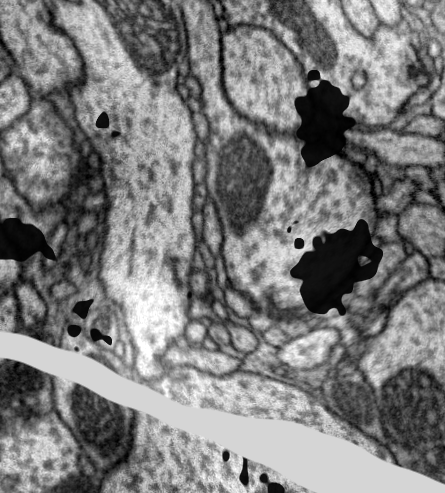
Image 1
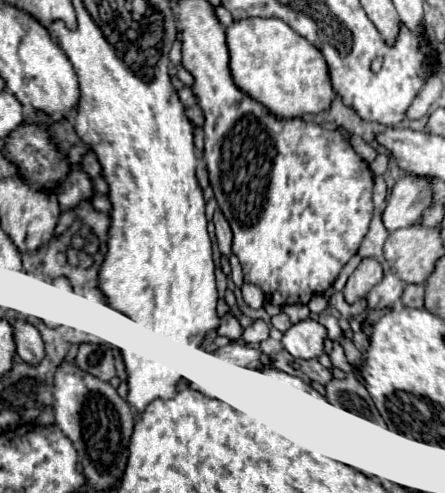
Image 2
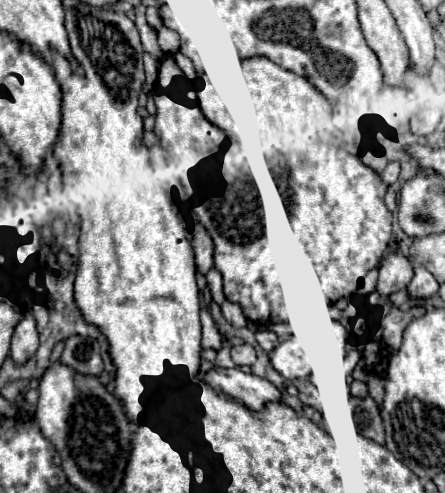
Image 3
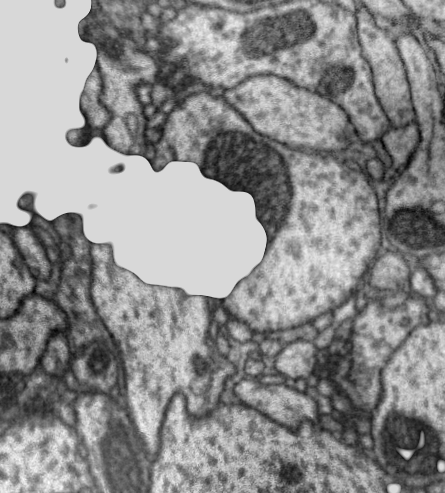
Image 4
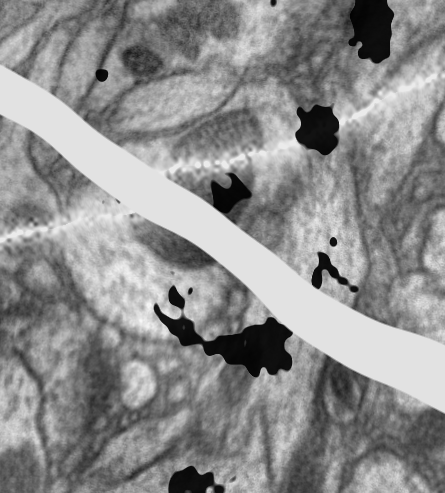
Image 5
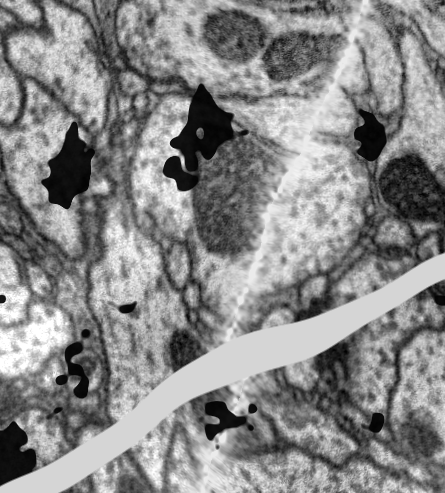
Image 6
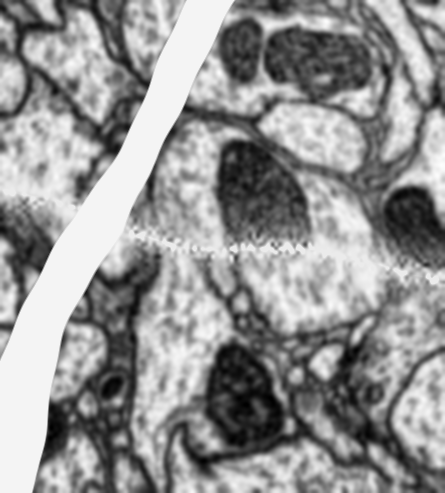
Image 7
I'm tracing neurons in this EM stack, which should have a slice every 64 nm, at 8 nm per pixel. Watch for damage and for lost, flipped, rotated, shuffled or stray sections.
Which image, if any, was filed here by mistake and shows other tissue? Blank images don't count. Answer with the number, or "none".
none

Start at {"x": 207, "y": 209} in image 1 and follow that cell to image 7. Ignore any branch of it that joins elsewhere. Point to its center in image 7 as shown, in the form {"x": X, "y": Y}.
{"x": 222, "y": 271}

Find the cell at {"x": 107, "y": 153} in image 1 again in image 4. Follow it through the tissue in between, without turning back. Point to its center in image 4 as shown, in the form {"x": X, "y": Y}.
{"x": 150, "y": 298}

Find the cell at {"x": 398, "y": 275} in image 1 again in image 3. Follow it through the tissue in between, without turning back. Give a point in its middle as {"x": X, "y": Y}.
{"x": 424, "y": 285}

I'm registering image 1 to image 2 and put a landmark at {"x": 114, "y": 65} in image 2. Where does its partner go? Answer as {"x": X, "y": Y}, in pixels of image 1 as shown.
{"x": 125, "y": 63}

